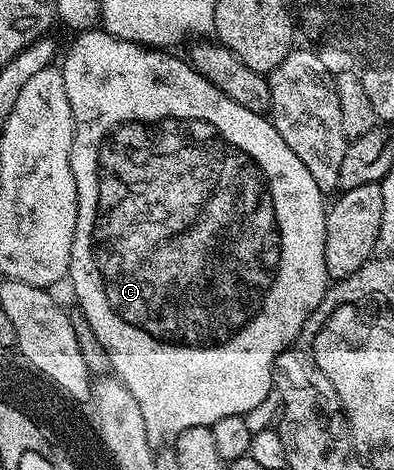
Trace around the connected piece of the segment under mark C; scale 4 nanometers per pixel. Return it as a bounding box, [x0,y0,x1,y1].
[60,28,328,446]

